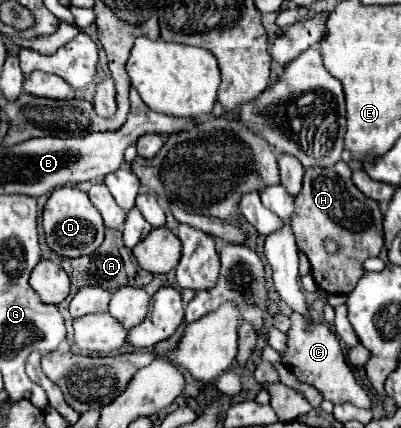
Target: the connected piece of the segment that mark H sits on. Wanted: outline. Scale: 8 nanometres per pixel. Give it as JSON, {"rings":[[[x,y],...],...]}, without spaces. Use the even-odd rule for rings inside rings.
{"rings":[[[307,169],[305,177],[303,177],[303,189],[301,193],[295,197],[295,213],[291,219],[291,227],[297,239],[297,245],[301,247],[301,251],[307,255],[311,267],[311,275],[317,281],[317,289],[325,291],[327,295],[347,295],[353,291],[353,287],[357,285],[357,281],[365,275],[363,269],[363,261],[369,257],[377,257],[381,247],[383,247],[383,231],[381,231],[381,209],[379,205],[365,197],[351,181],[341,179],[333,169]],[[333,239],[337,243],[337,251],[335,253],[327,253],[325,251],[325,241]]]}

